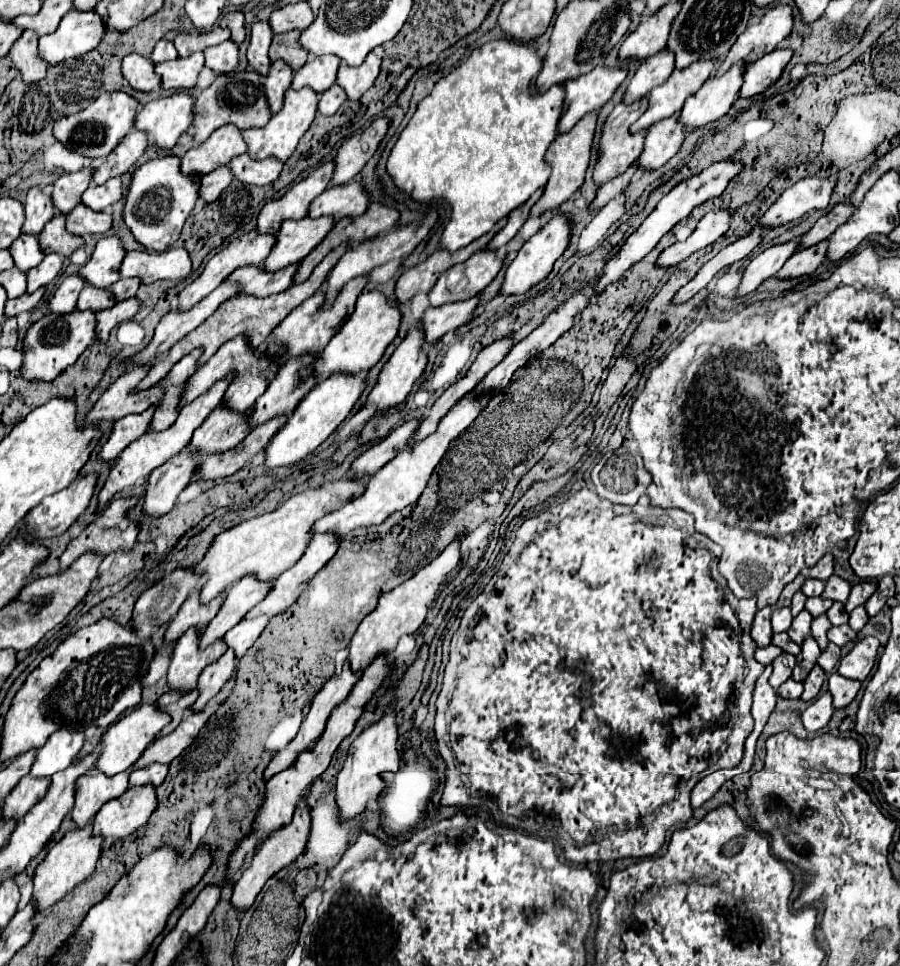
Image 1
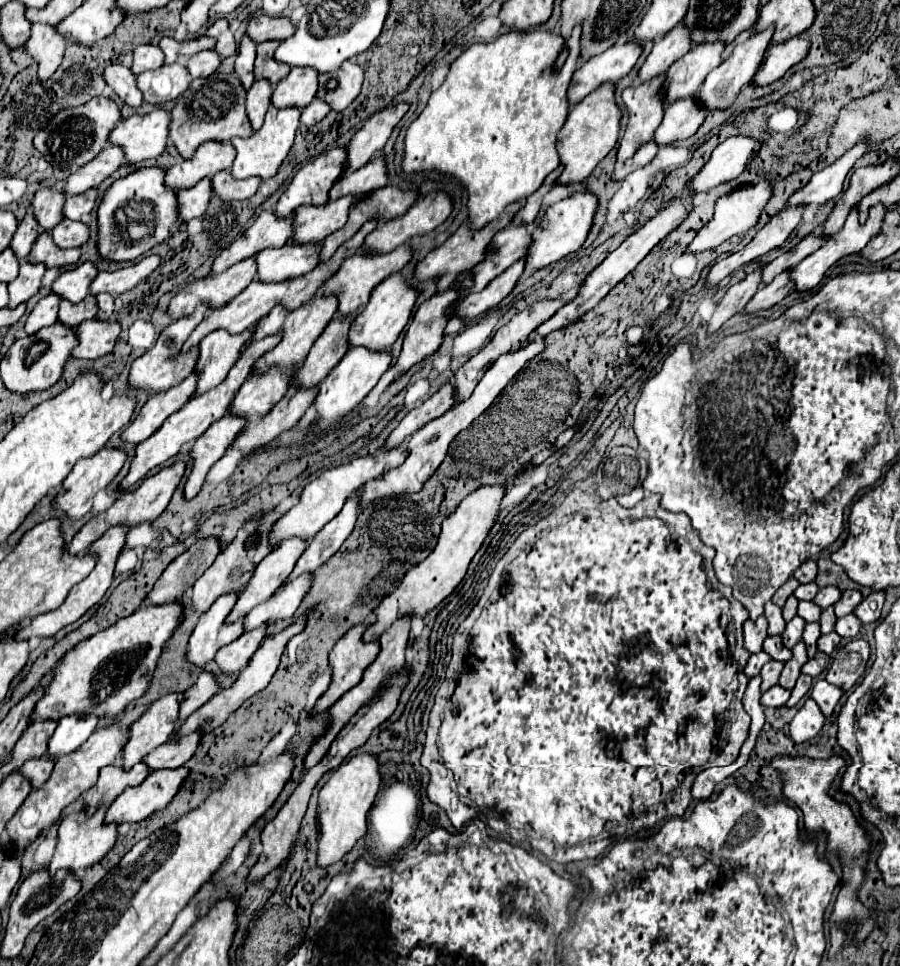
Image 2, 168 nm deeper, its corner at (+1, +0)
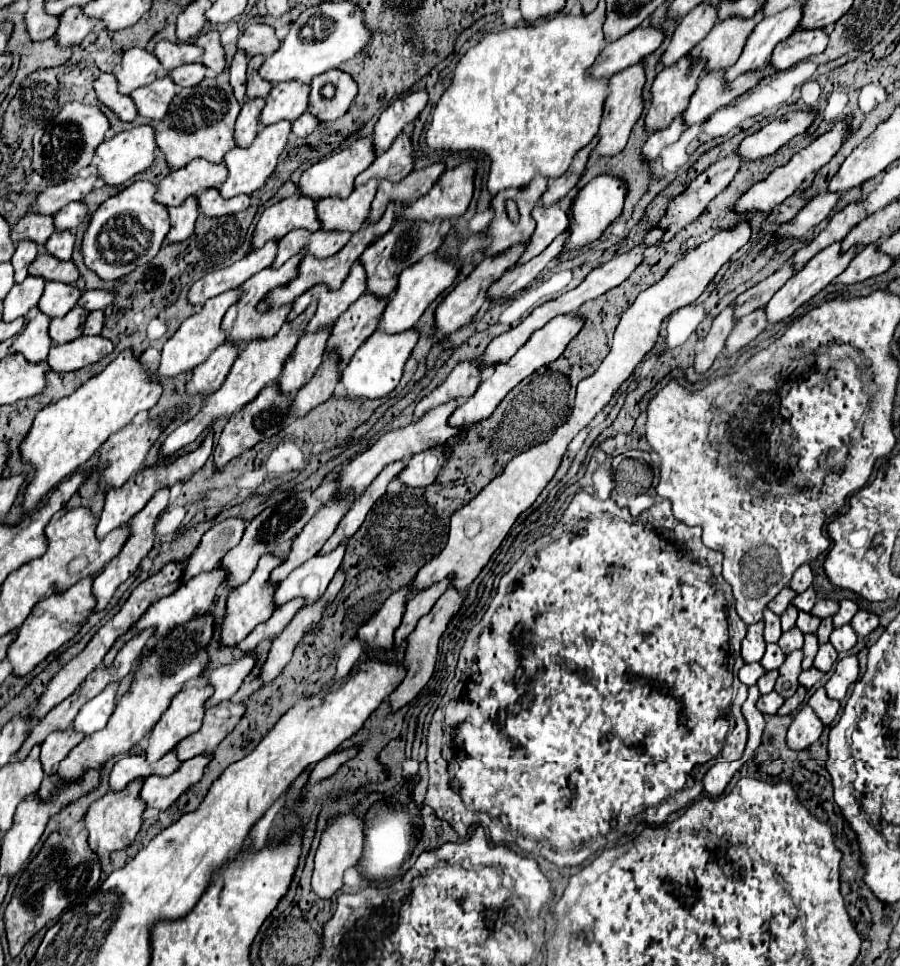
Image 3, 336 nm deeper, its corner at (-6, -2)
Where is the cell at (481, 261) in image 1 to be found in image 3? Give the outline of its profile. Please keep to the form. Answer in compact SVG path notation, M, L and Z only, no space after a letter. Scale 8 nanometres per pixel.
M541 203L533 209L533 219L537 221L537 229L533 233L533 237L529 239L529 243L525 245L523 255L519 257L519 261L515 265L523 265L529 259L533 259L535 255L539 255L557 235L561 235L567 229L567 213L557 205L553 207L543 207Z

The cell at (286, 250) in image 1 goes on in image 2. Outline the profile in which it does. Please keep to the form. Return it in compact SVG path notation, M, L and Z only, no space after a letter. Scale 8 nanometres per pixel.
M346 195L326 205L302 205L294 213L294 243L318 243L330 233L344 227L348 209L354 203L354 195Z

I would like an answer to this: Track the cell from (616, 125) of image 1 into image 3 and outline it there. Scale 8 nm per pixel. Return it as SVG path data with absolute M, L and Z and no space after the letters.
M683 57L675 65L663 69L651 85L651 107L645 115L645 131L655 133L671 125L675 117L681 115L697 79L703 71L703 65L691 69L691 59Z

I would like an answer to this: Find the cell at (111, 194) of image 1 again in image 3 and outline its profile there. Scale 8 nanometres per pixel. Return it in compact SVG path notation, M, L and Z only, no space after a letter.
M73 201L55 213L55 229L75 229L89 215L89 207L83 201Z

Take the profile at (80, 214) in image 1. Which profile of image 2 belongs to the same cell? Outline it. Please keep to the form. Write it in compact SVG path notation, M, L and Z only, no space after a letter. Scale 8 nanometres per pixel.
M64 219L60 221L54 229L52 229L52 239L58 247L62 249L72 249L72 247L80 247L82 243L86 243L90 237L90 229L88 225L84 225L82 221L70 221Z

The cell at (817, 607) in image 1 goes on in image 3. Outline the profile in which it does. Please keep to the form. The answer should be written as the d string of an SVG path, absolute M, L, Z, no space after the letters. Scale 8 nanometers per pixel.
M805 611L799 613L797 627L799 627L803 633L815 633L817 627L819 627L819 623L821 623L821 619L815 617L815 615L811 615L811 613L805 613Z

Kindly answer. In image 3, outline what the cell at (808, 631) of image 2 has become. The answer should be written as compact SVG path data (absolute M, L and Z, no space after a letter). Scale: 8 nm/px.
M809 633L805 635L805 645L803 645L803 653L805 653L805 659L803 659L803 669L809 669L815 661L815 655L817 655L817 649L819 649L819 643L817 643L817 635Z

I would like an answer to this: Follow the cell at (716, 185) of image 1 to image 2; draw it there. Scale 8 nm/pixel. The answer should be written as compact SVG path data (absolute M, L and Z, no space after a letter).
M734 135L726 139L712 151L710 161L702 167L702 171L686 189L694 193L706 193L716 185L738 177L758 153L760 145L762 143L758 139L748 135Z

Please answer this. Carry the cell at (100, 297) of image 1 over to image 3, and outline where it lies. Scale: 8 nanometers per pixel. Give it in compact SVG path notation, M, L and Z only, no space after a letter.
M79 305L75 309L71 309L65 317L55 317L51 319L51 325L49 325L49 335L55 343L69 343L77 337L83 335L83 325L85 325L85 319L87 319L89 311L87 309L81 309Z

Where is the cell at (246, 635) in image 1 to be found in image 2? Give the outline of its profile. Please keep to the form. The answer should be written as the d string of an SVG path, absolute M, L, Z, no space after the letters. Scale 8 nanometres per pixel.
M306 573L306 575L300 575L300 577L292 579L292 581L286 581L280 587L280 591L276 591L270 599L266 599L258 607L254 607L244 617L246 631L256 629L266 621L278 623L280 619L290 619L296 613L296 609L300 607L306 593L310 591L312 579L314 579L314 573Z

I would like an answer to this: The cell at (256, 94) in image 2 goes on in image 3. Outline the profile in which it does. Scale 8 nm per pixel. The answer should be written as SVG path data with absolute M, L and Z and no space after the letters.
M253 97L243 103L243 109L241 109L241 113L237 117L237 125L235 125L237 145L247 147L249 143L253 143L253 139L257 137L259 127L261 127L259 115L261 115L263 107L265 107L265 99L261 99L261 97Z

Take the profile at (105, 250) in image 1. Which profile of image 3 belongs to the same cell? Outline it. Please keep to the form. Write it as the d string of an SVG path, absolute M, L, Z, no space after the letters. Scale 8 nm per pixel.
M47 283L43 297L39 301L39 309L49 317L61 317L69 313L81 299L81 289L77 285L65 283Z

